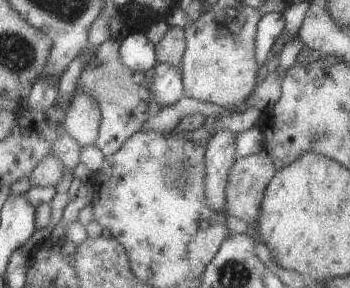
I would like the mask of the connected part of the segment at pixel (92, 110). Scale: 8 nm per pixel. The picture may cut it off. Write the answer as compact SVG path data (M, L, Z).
M77 89L60 124L61 128L83 147L94 145L99 124L100 109L95 100L83 89Z

